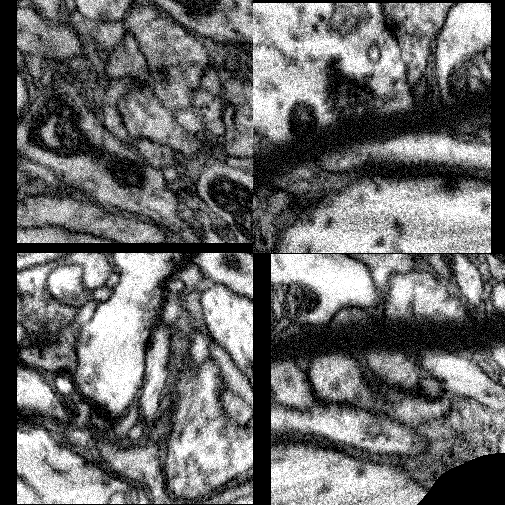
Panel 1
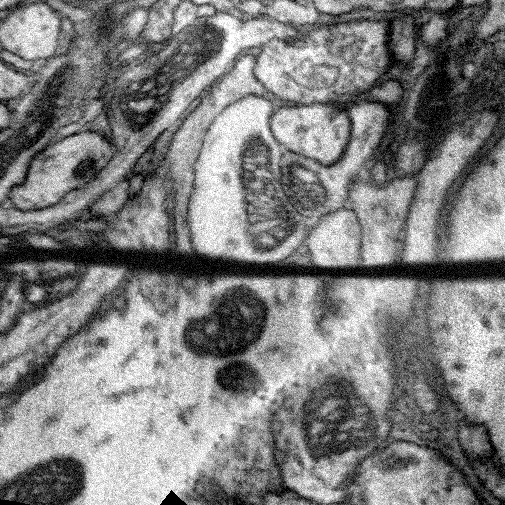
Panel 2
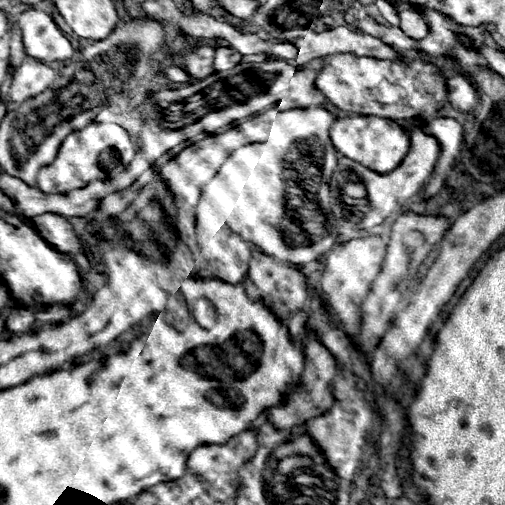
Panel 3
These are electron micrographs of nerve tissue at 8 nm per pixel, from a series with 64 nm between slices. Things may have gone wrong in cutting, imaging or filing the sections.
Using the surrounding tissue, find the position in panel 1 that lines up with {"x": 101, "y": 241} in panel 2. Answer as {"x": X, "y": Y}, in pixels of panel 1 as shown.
{"x": 186, "y": 406}

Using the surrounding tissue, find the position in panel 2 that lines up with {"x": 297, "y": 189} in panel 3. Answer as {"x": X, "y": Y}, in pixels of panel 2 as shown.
{"x": 257, "y": 191}

